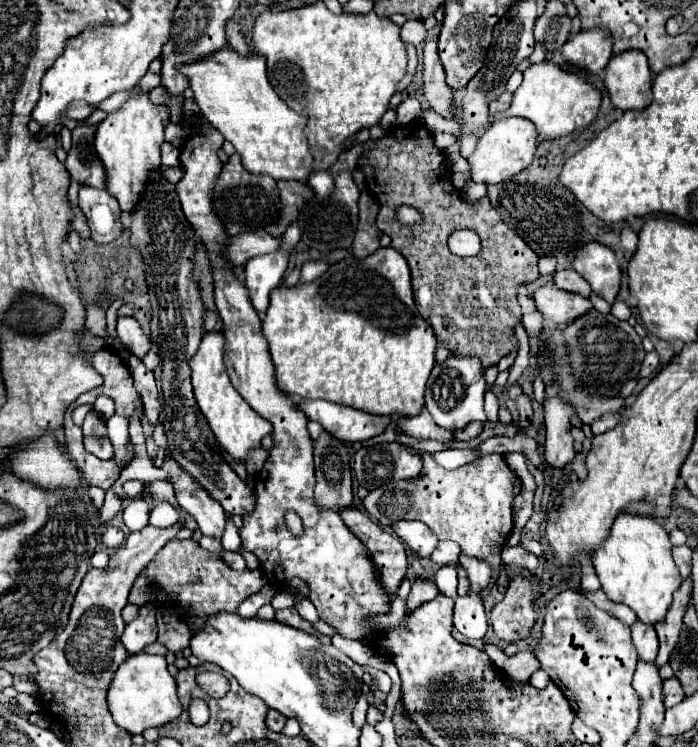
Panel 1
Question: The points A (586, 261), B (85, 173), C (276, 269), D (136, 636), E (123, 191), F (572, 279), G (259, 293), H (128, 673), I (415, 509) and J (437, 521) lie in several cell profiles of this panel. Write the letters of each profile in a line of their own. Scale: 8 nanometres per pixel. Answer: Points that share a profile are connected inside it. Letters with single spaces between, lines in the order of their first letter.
A
B
C G
D
E
F
H
I J

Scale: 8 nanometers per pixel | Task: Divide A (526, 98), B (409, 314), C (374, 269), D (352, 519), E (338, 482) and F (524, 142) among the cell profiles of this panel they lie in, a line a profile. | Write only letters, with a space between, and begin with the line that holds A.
A
B C
D
E
F

